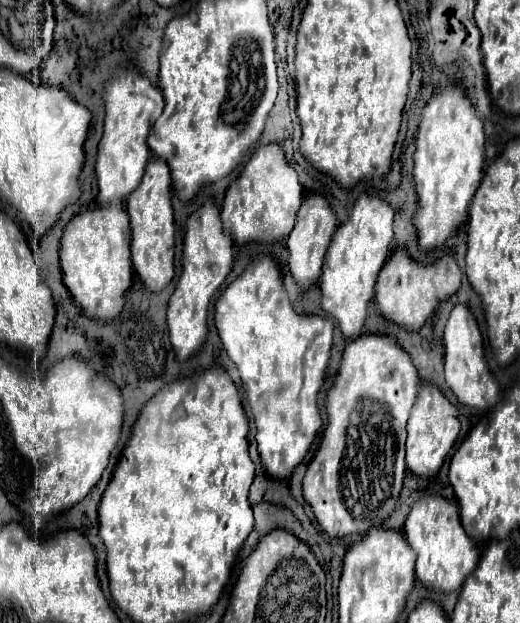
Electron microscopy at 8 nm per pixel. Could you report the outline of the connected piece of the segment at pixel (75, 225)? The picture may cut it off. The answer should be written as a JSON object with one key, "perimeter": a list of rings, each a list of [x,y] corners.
{"perimeter":[[[122,205],[98,207],[78,213],[60,239],[60,267],[76,307],[90,319],[110,319],[120,313],[124,295],[132,285],[130,221]]]}

